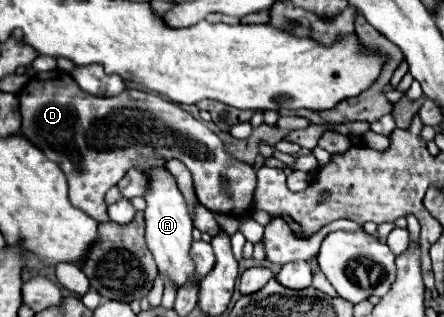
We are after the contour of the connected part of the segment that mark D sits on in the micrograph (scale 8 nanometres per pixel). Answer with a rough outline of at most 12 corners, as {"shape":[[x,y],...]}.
{"shape":[[63,70],[19,92],[21,134],[71,204],[107,222],[129,168],[177,158],[199,202],[251,208],[257,174],[157,94],[87,94]]}

